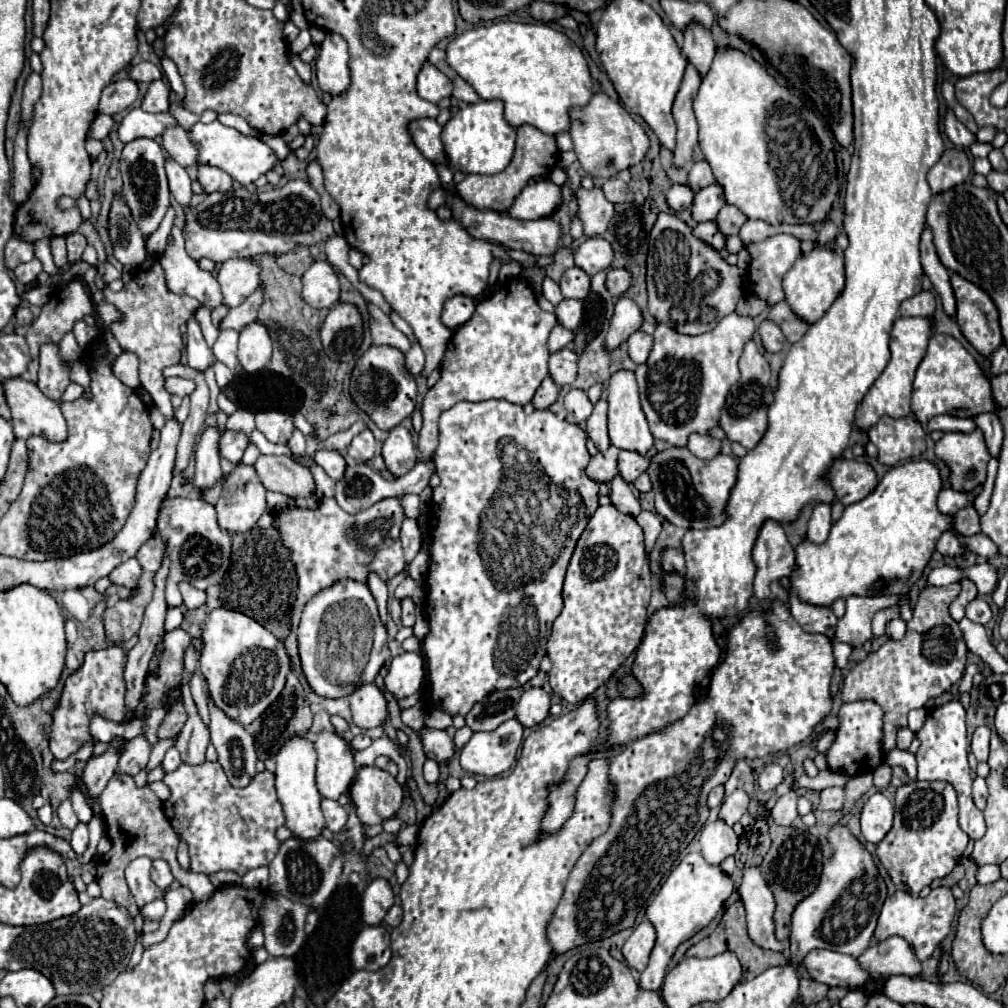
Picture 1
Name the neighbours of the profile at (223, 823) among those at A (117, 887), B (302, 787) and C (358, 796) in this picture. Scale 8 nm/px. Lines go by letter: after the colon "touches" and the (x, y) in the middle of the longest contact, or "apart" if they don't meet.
A: touches (169, 822)
B: touches (279, 799)
C: apart

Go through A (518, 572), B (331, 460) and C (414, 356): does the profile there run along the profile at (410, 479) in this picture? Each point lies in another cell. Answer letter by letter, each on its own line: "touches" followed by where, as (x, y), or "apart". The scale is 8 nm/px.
A: touches (434, 465)
B: touches (343, 474)
C: apart

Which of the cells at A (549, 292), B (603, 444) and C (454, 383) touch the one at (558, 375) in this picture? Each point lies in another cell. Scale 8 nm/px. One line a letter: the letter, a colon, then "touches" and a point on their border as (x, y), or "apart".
A: apart
B: apart
C: touches (548, 363)

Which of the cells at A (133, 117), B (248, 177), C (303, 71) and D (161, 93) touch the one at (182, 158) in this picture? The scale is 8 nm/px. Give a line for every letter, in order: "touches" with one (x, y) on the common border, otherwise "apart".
A: touches (166, 129)
B: touches (194, 146)
C: apart
D: apart

